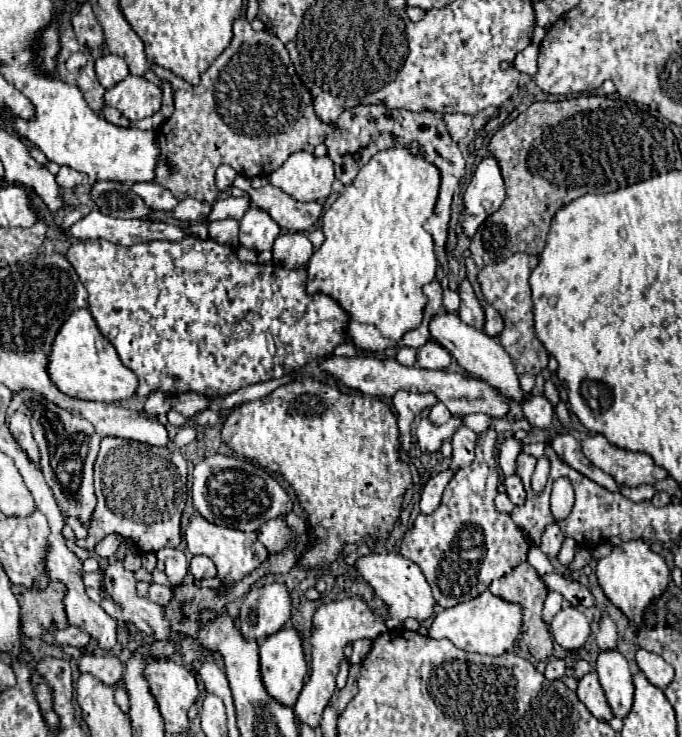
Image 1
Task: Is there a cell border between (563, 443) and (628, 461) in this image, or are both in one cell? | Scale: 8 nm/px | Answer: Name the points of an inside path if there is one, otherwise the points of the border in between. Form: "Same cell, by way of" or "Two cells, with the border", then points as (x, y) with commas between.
Two cells, with the border (581, 442), (584, 456), (594, 466), (603, 470), (606, 474), (610, 474), (617, 486)

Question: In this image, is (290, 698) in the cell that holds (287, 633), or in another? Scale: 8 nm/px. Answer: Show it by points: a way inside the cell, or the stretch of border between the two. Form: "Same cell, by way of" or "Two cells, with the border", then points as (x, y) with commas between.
Same cell, by way of (280, 649), (281, 683)

